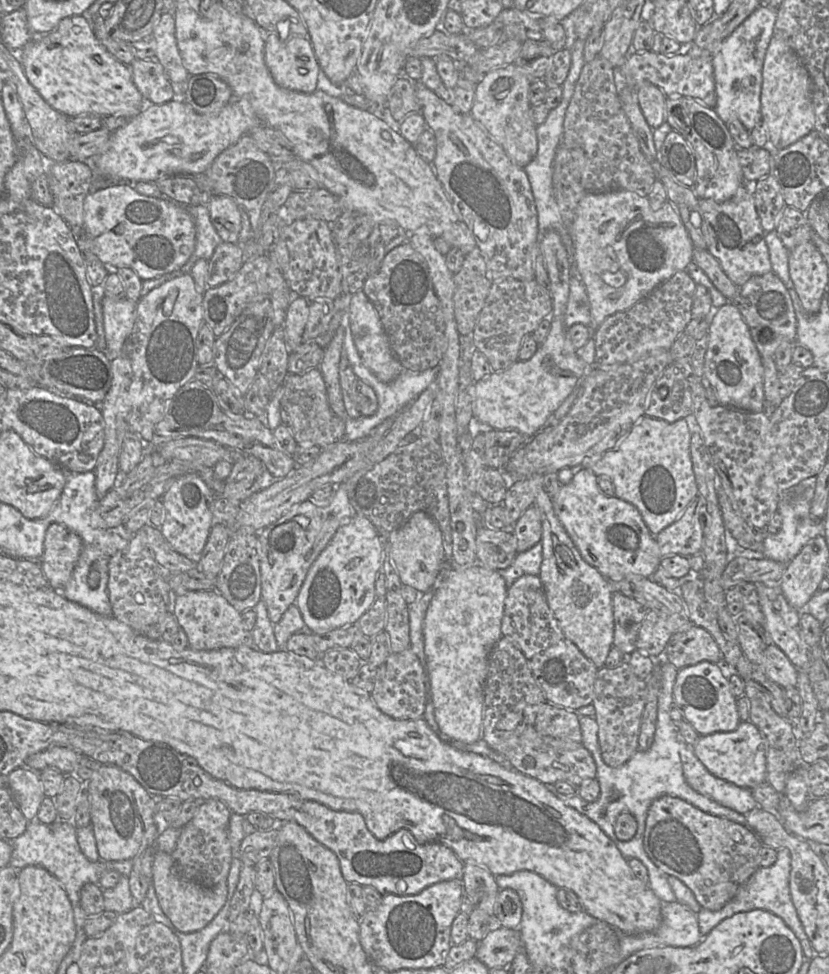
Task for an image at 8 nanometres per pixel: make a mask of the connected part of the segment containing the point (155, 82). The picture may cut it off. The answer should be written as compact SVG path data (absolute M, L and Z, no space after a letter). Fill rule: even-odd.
M135 59L129 67L133 82L147 104L164 104L176 98L172 82L156 59Z

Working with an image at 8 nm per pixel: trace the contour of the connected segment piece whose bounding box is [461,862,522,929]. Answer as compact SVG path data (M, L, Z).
M464 862L462 883L475 908L494 916L495 925L517 929L522 918L522 904L518 894L510 888L499 889L495 876L485 867Z

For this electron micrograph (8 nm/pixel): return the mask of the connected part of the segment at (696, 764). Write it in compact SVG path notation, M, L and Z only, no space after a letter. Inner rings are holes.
M680 734L678 744L684 777L693 790L743 815L758 807L751 789L739 787L710 773Z

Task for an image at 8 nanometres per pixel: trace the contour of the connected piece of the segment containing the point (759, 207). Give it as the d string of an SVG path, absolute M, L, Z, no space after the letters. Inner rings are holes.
M773 174L753 184L753 195L757 213L766 233L776 231L776 227L786 207L781 185Z

